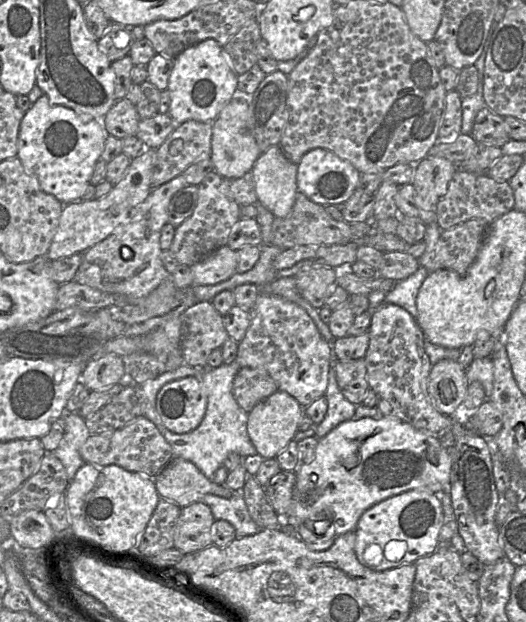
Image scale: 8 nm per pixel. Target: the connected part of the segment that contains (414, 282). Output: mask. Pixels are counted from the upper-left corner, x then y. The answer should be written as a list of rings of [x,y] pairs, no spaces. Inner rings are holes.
[[[419,266],[412,275],[395,283],[394,287],[387,293],[384,302],[404,308],[417,320],[416,300],[419,290],[428,275],[427,269]]]

